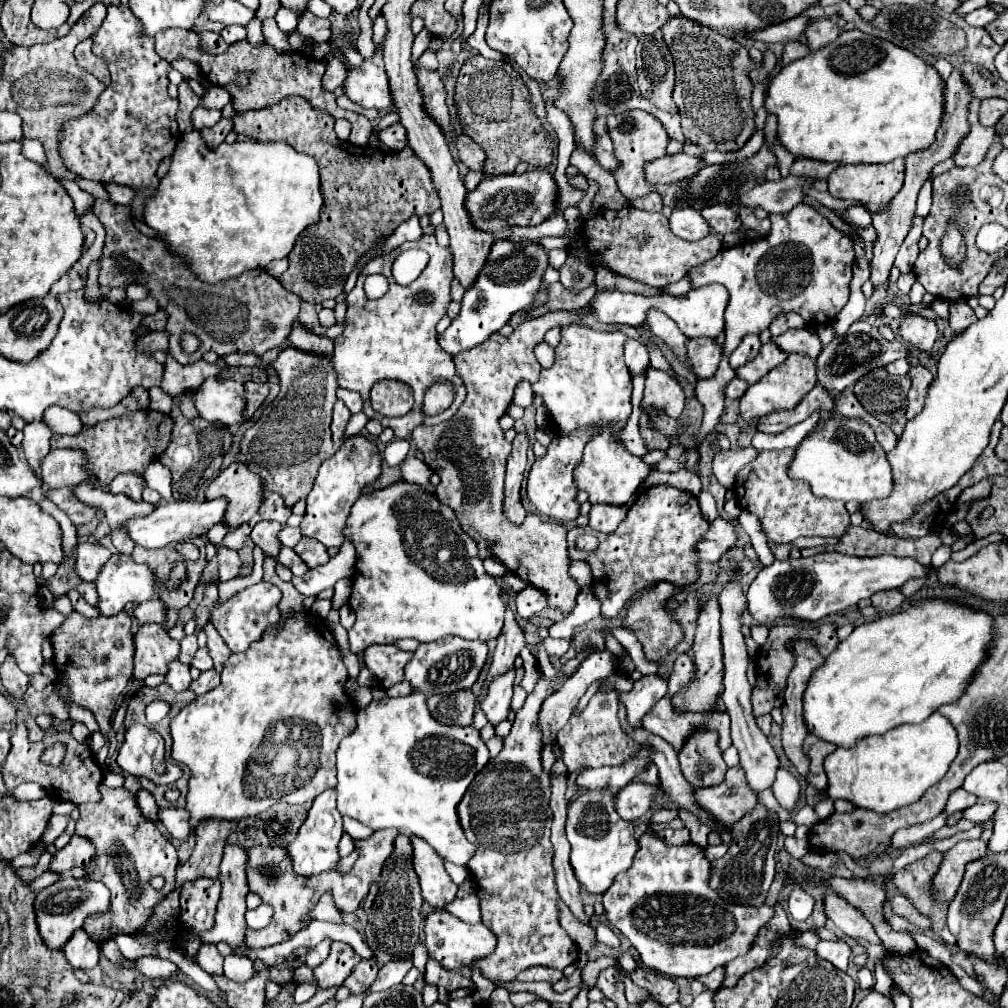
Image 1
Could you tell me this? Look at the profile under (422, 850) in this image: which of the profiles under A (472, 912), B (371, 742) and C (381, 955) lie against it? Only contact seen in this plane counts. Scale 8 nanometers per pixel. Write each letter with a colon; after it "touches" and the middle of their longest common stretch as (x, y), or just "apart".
A: touches (449, 903)
B: touches (429, 844)
C: touches (414, 870)

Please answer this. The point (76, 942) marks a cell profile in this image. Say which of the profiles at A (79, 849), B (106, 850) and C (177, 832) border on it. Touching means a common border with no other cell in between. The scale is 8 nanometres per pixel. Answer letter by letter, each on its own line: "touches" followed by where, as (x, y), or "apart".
A: apart
B: touches (91, 937)
C: apart

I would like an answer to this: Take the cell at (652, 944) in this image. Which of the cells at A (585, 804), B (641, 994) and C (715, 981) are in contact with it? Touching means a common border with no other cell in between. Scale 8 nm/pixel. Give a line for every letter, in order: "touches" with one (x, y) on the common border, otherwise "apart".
A: touches (624, 870)
B: apart
C: touches (711, 971)

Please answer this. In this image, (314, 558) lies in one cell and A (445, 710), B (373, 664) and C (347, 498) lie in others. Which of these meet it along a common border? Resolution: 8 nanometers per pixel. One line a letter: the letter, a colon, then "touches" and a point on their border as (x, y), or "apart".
A: apart
B: apart
C: touches (315, 540)

